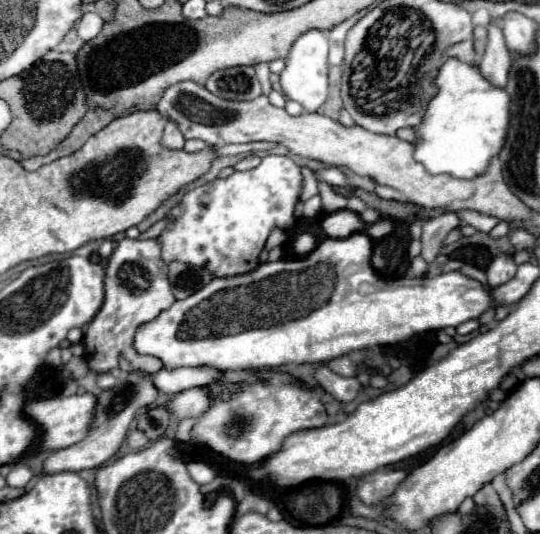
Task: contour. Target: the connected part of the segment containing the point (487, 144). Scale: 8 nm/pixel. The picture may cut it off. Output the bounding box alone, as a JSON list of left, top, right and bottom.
[413,58,511,180]

